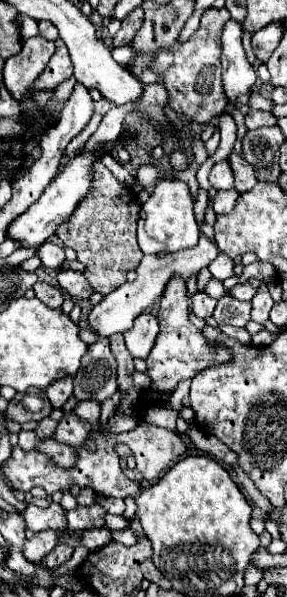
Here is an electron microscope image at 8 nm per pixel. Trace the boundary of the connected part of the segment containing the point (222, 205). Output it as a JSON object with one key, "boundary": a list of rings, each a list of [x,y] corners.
{"boundary":[[[231,188],[231,190],[219,190],[215,194],[215,198],[213,198],[213,210],[217,214],[225,214],[225,212],[229,212],[235,206],[237,198],[239,198],[239,192],[235,188]]]}

